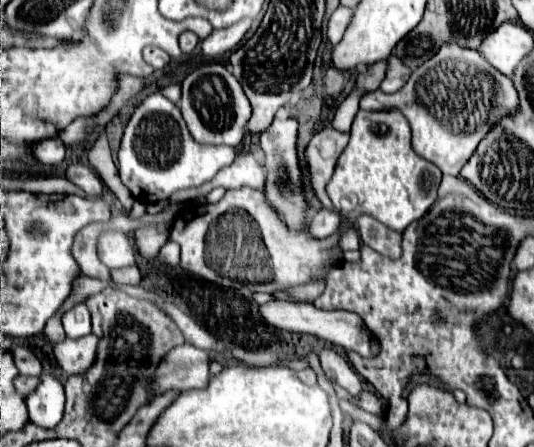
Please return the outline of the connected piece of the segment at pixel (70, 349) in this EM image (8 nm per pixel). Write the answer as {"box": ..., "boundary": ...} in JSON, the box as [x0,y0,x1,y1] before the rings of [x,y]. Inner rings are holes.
{"box":[54,334,98,376],"boundary":[[[94,334],[82,336],[78,340],[66,338],[64,342],[54,346],[54,356],[60,368],[68,376],[76,376],[86,372],[96,360],[96,346],[98,346],[98,336]]]}

